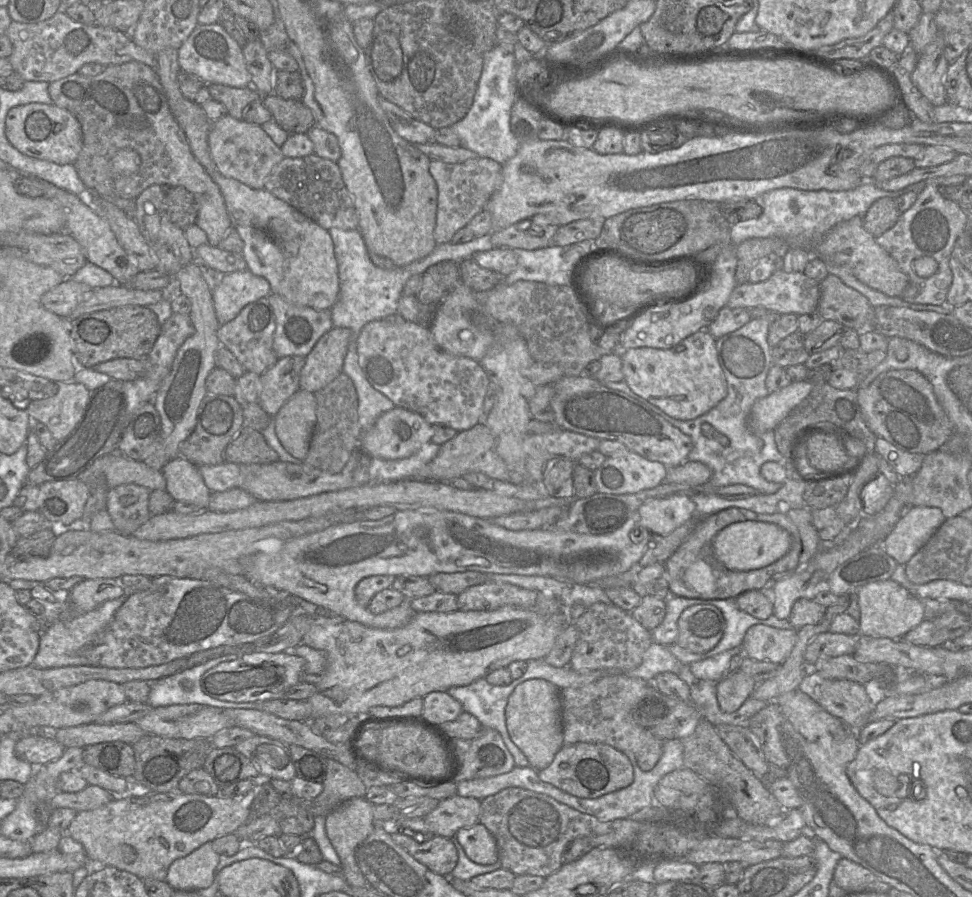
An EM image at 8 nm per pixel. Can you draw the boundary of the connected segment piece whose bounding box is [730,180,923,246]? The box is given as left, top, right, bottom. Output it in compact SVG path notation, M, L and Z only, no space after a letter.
M873 180L863 181L859 186L845 191L804 191L794 188L780 188L763 193L755 199L762 208L762 214L756 219L749 219L732 224L730 236L734 246L751 238L779 237L822 238L836 224L855 216L863 216L869 207L879 198L897 198L907 192L922 192L920 182L911 184L898 191L886 191L879 188Z

